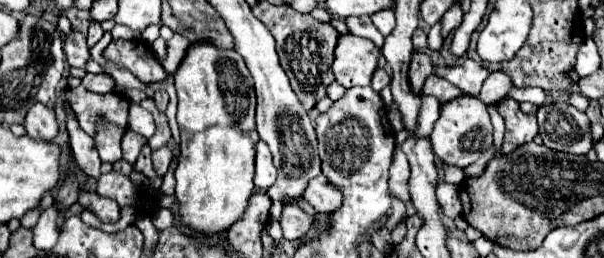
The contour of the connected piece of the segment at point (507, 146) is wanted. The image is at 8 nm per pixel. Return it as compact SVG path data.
M506 99L498 103L498 111L506 121L506 133L502 141L502 153L512 153L516 147L532 141L538 133L536 115L526 115L520 111L518 101Z

